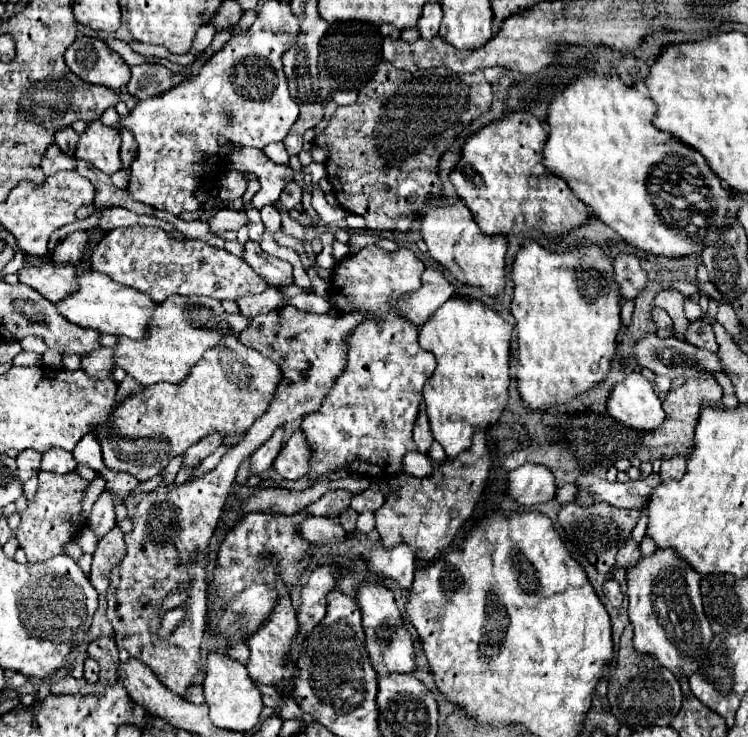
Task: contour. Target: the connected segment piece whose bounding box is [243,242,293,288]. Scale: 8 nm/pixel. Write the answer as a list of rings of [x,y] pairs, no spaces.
[[[247,242],[245,244],[245,262],[269,284],[269,286],[285,286],[293,284],[293,274],[291,274],[291,264],[285,260],[279,260],[275,256],[267,256],[257,242]]]

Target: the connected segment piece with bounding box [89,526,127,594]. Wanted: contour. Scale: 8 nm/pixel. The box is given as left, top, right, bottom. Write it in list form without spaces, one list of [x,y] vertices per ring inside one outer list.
[[[115,526],[105,538],[99,540],[99,546],[93,554],[93,566],[91,566],[91,584],[99,594],[105,594],[109,588],[109,572],[113,564],[117,564],[125,556],[125,540],[119,526]]]

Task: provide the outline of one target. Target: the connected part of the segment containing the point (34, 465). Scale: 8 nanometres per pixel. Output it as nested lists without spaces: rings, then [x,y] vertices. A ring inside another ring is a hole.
[[[23,450],[17,456],[17,478],[21,482],[37,476],[41,470],[41,454],[37,450]]]

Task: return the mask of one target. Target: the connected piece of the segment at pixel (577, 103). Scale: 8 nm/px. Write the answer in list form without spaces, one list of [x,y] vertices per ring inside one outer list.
[[[585,74],[563,88],[549,106],[549,140],[543,150],[543,166],[553,176],[563,178],[575,196],[629,246],[671,260],[699,256],[707,246],[721,240],[727,228],[727,198],[731,194],[699,152],[651,124],[655,112],[655,102],[637,88],[625,86],[619,76]]]

